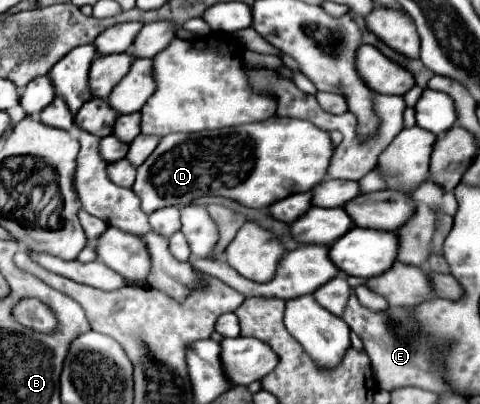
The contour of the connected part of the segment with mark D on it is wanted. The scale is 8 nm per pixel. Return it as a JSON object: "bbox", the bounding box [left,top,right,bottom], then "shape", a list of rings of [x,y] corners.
{"bbox":[133,117,333,215],"shape":[[[269,117],[261,123],[247,123],[237,127],[223,127],[215,131],[199,131],[199,133],[171,133],[161,139],[157,149],[149,155],[149,159],[137,167],[137,179],[133,185],[133,191],[141,199],[141,209],[149,215],[161,207],[169,205],[189,205],[197,197],[221,195],[239,201],[245,207],[263,209],[273,205],[275,201],[281,201],[295,193],[311,191],[315,185],[319,185],[325,175],[327,167],[333,157],[333,143],[329,139],[329,133],[323,129],[317,129],[313,123],[303,119],[291,119],[291,117]]]}

